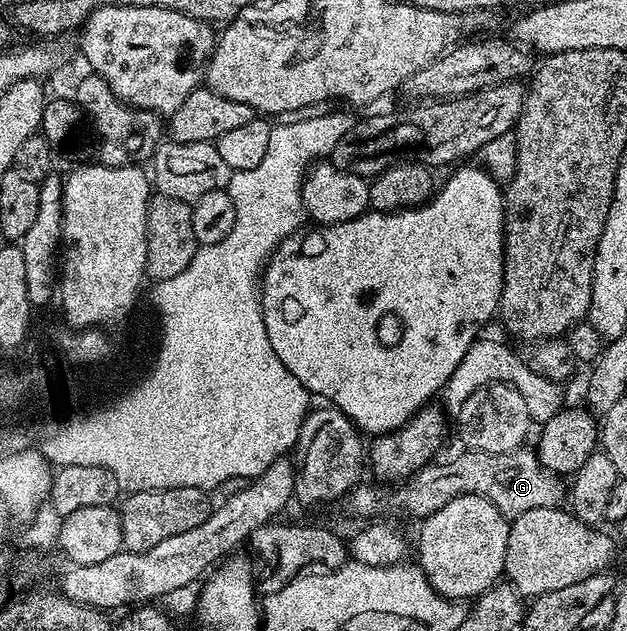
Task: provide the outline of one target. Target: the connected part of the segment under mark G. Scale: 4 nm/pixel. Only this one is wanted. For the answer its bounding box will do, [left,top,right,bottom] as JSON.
[346,446,566,518]

